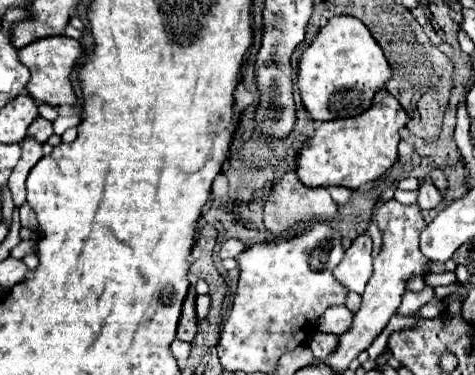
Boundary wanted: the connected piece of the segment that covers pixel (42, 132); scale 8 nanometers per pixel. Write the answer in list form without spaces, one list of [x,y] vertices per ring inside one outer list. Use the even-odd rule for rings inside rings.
[[[37,118],[31,126],[29,126],[29,132],[33,138],[37,138],[41,144],[45,144],[45,140],[53,134],[53,122],[45,120],[45,118]]]

